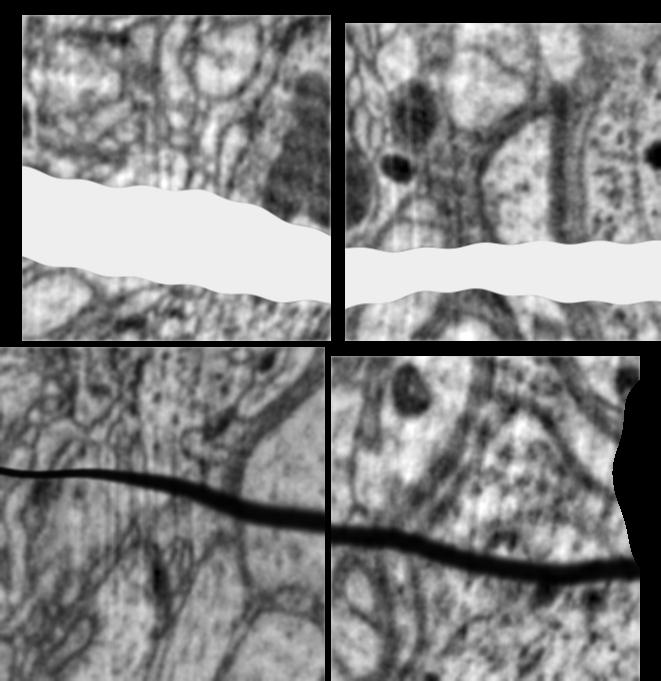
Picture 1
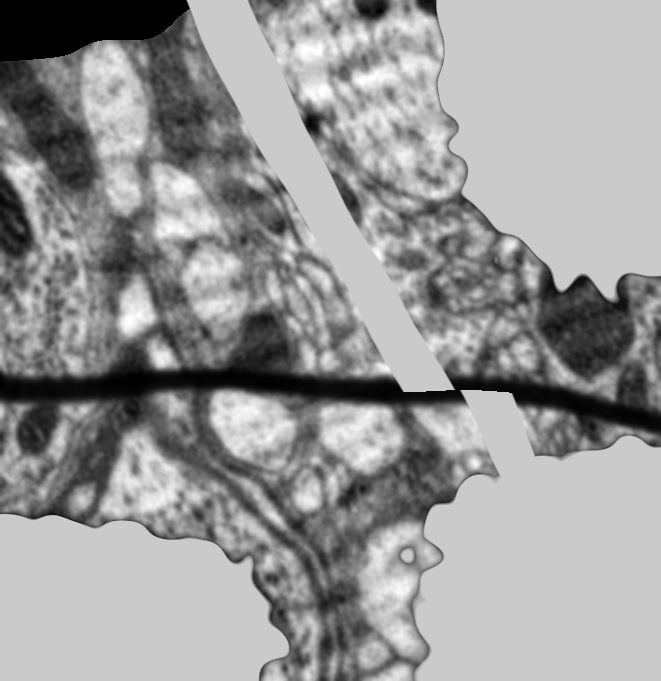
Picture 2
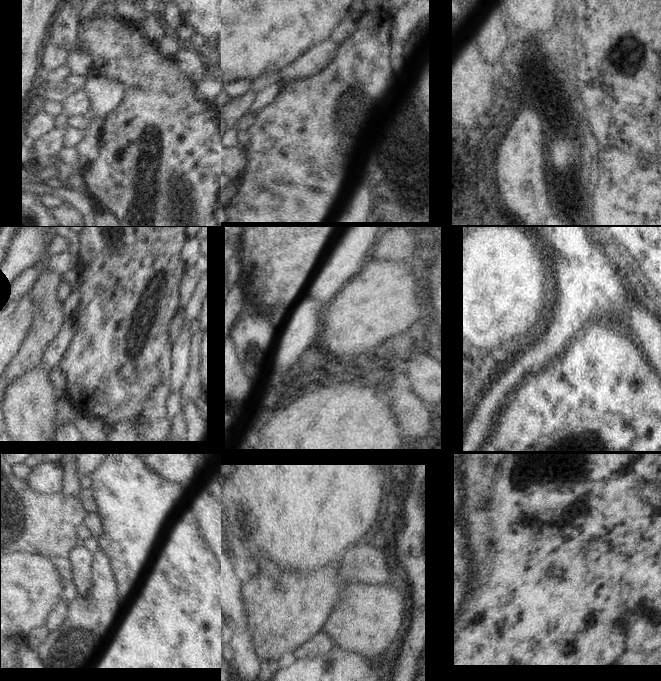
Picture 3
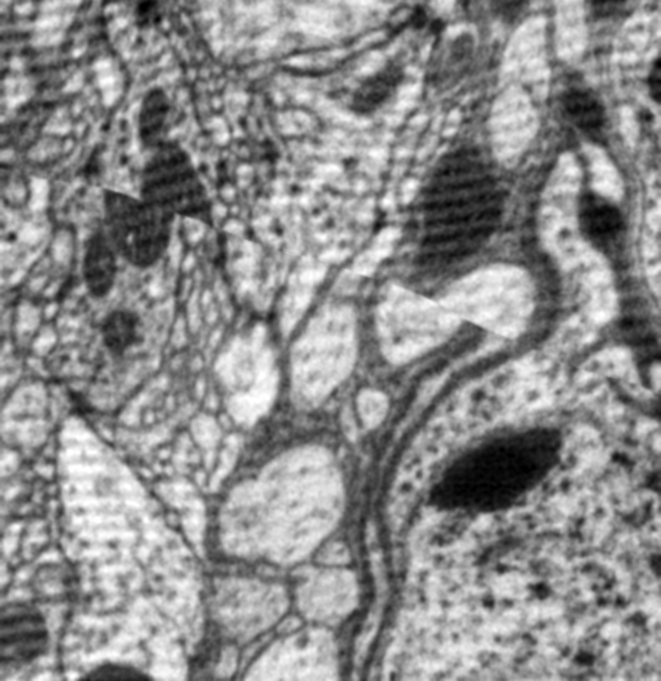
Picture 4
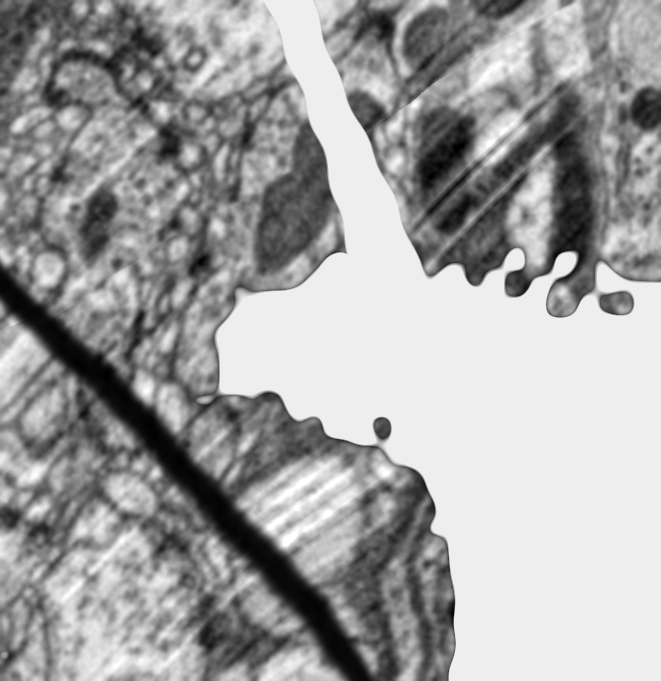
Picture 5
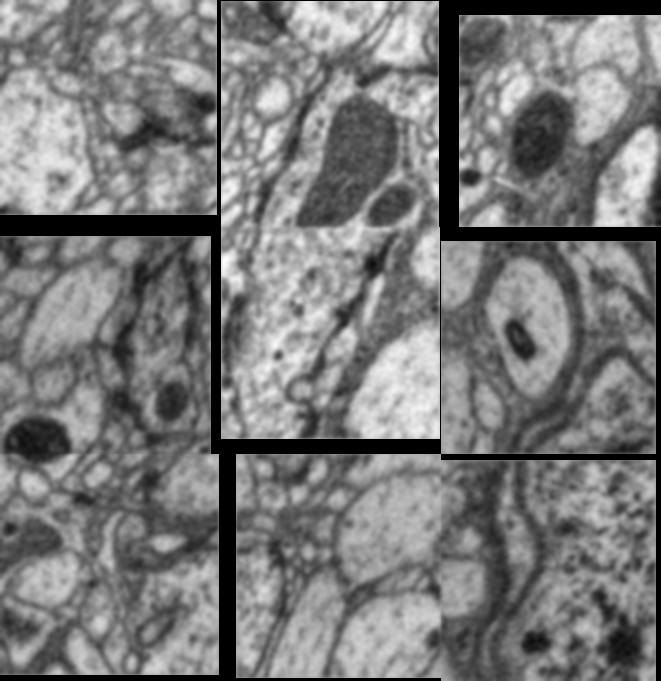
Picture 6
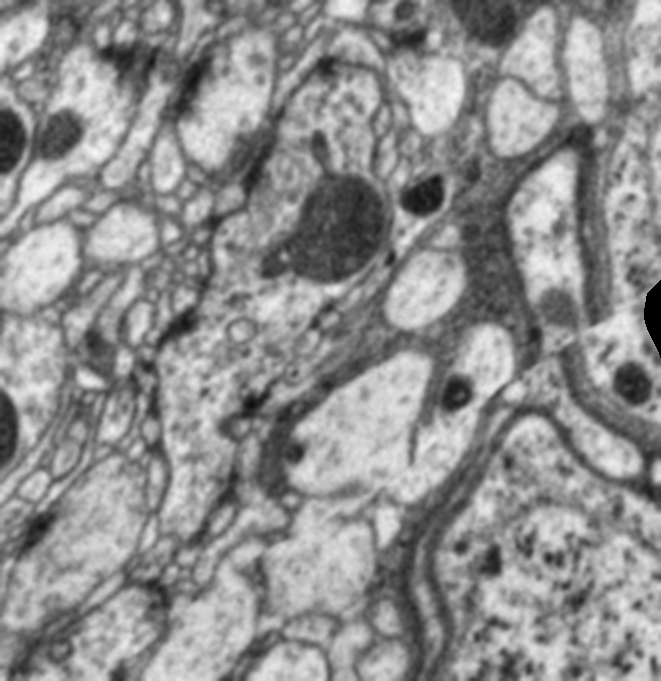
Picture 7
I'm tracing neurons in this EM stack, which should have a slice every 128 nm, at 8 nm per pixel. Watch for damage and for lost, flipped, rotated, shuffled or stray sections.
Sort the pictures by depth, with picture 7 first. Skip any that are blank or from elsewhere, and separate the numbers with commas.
7, 1, 6, 5, 3, 4, 2

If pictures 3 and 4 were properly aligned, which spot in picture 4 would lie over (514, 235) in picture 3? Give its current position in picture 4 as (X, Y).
(530, 269)

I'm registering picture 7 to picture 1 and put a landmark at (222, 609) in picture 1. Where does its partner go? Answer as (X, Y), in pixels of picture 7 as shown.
(214, 655)

